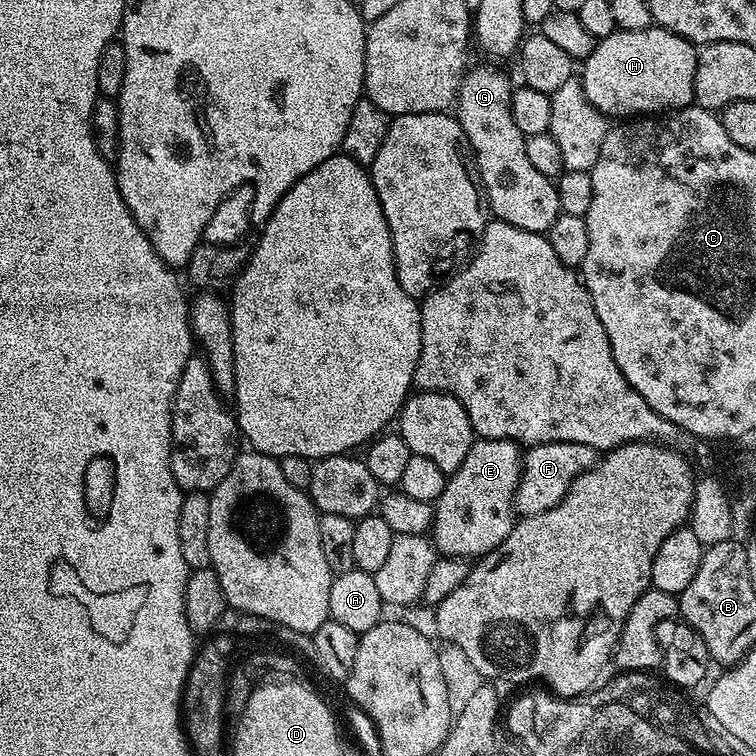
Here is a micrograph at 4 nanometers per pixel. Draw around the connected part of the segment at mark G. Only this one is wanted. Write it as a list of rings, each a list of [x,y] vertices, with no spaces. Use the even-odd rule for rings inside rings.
[[[488,64],[482,65],[481,68],[473,67],[460,84],[458,97],[460,109],[455,109],[454,115],[459,120],[472,147],[474,163],[480,172],[480,186],[484,189],[491,215],[502,222],[510,222],[510,226],[518,226],[518,230],[544,234],[550,226],[554,226],[554,222],[561,214],[558,190],[553,177],[540,173],[530,163],[530,157],[526,155],[525,136],[521,130],[518,130],[518,125],[514,122],[514,116],[511,113],[513,89],[514,84],[508,81],[506,73],[499,72]]]

